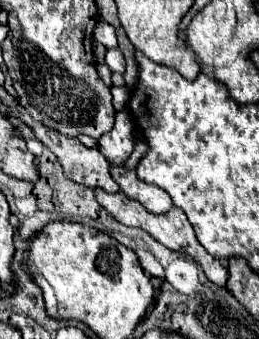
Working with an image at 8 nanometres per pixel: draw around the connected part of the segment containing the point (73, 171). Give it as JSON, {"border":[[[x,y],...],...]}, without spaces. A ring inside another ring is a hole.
{"border":[[[22,110],[22,118],[34,130],[36,138],[56,154],[64,174],[70,176],[70,180],[84,184],[88,188],[120,192],[120,186],[112,180],[110,166],[106,166],[106,158],[100,150],[86,148],[78,138],[58,136],[58,132],[50,132],[48,128],[30,120],[30,116],[26,116],[24,110]]]}

